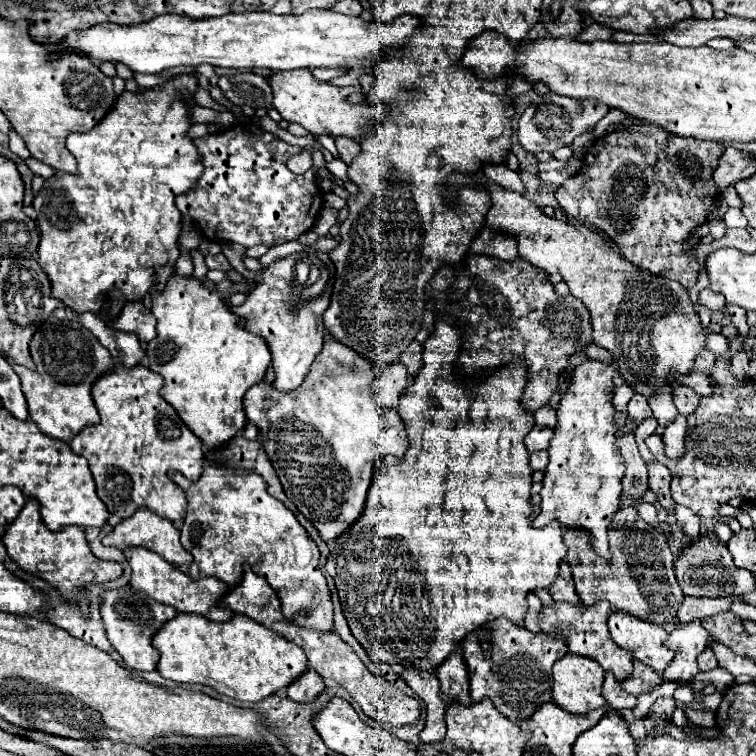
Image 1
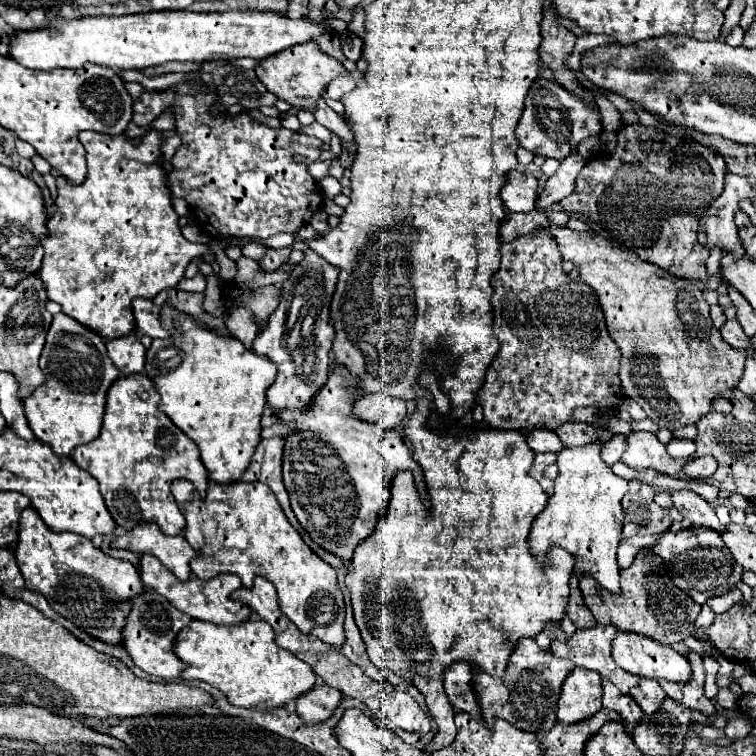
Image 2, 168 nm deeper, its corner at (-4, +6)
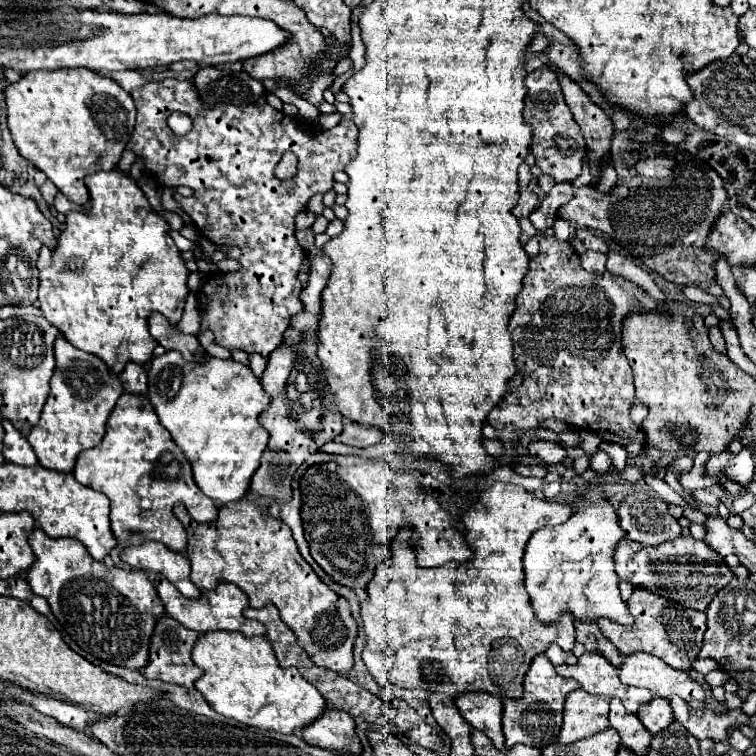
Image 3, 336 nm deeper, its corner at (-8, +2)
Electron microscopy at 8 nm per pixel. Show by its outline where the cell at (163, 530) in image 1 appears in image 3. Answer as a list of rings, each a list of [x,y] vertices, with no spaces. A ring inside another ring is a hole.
[[[144,542],[140,546],[128,546],[120,558],[132,568],[162,574],[186,598],[200,598],[200,590],[190,580],[190,562],[184,554],[176,554],[160,542]]]

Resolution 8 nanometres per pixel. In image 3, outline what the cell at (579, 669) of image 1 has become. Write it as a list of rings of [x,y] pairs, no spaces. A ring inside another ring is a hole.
[[[578,688],[566,698],[558,744],[572,744],[594,736],[608,726],[608,698],[592,698],[592,694],[584,694],[584,690]]]

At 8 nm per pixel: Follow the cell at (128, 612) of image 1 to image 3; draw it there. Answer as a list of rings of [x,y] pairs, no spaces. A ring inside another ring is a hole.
[[[164,614],[154,628],[154,636],[150,644],[150,662],[140,672],[152,680],[162,680],[162,682],[172,682],[184,688],[192,688],[194,682],[204,674],[204,670],[200,670],[190,658],[190,650],[196,644],[198,636],[200,634],[196,634],[194,630],[184,630],[184,626],[180,626],[178,622],[172,622],[172,618]]]

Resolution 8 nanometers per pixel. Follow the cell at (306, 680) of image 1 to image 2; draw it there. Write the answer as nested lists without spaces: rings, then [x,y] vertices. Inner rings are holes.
[[[316,684],[312,690],[296,698],[296,712],[308,722],[316,724],[332,716],[332,710],[340,704],[342,692],[326,684]]]

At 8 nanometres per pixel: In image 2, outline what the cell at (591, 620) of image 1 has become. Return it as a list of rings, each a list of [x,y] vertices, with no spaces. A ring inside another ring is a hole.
[[[596,624],[594,628],[576,628],[576,632],[574,632],[572,638],[568,638],[568,640],[558,640],[558,638],[556,638],[556,640],[552,642],[550,650],[552,650],[554,656],[572,660],[572,662],[574,662],[576,666],[580,666],[580,668],[588,668],[588,670],[600,672],[604,678],[608,678],[610,682],[614,682],[624,694],[628,694],[628,690],[630,690],[632,686],[636,686],[640,678],[638,678],[636,674],[630,674],[630,672],[622,670],[622,668],[614,662],[614,658],[612,658],[612,638],[614,638],[614,634],[616,634],[616,626],[614,626],[614,624],[606,624],[606,626]]]

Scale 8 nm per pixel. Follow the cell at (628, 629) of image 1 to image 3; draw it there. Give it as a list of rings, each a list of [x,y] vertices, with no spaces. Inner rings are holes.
[[[634,654],[624,658],[624,664],[618,670],[620,682],[626,686],[648,688],[654,696],[672,698],[680,696],[694,710],[704,708],[706,694],[704,688],[690,678],[690,674],[672,670],[668,664],[660,662],[656,656],[650,654]]]

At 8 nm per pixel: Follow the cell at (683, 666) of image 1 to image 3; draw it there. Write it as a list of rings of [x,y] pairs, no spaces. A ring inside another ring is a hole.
[[[672,698],[670,706],[674,710],[674,718],[696,738],[696,740],[726,740],[732,732],[734,726],[742,726],[749,724],[750,717],[744,715],[740,709],[728,714],[716,714],[708,708],[704,710],[692,710],[692,706],[688,706],[688,702],[684,702],[682,698]]]

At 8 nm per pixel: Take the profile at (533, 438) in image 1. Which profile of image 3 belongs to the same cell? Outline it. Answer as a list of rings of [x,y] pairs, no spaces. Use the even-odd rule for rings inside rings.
[[[538,440],[538,442],[532,442],[528,446],[528,450],[530,450],[532,456],[542,458],[546,464],[560,464],[566,458],[566,448],[562,444],[558,444],[558,442]]]

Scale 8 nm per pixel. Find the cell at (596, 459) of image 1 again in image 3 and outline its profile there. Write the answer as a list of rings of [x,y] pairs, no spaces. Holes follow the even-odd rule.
[[[584,484],[584,486],[588,486],[588,492],[582,494],[580,498],[576,498],[574,504],[570,504],[572,508],[576,508],[572,518],[560,526],[540,528],[536,534],[532,534],[532,538],[526,544],[524,572],[526,572],[526,590],[530,594],[532,608],[536,612],[536,618],[546,626],[556,624],[558,616],[562,612],[570,614],[574,620],[580,620],[580,622],[596,622],[600,618],[608,618],[616,624],[632,626],[634,618],[630,616],[626,602],[620,598],[620,590],[618,590],[620,580],[616,578],[614,560],[612,560],[616,542],[620,540],[620,534],[624,534],[624,532],[620,530],[616,510],[598,490],[600,486],[598,484],[596,486]]]

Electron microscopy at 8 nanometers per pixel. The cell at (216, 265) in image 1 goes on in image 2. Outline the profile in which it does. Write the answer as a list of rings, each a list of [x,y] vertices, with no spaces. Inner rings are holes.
[[[150,128],[138,144],[126,134],[110,136],[86,130],[78,134],[78,140],[86,148],[88,176],[82,184],[72,184],[64,176],[56,178],[56,212],[48,218],[48,238],[42,238],[44,260],[40,276],[44,278],[48,298],[58,302],[64,314],[106,338],[114,338],[136,328],[130,306],[134,298],[154,298],[164,288],[178,286],[178,276],[184,276],[190,258],[212,254],[212,250],[204,244],[188,242],[180,232],[178,214],[174,212],[170,198],[168,170],[158,164],[164,144],[160,130]]]

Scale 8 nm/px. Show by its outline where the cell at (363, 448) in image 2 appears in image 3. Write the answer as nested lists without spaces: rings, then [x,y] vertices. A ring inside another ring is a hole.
[[[338,456],[328,464],[310,466],[300,480],[300,490],[304,534],[312,558],[334,582],[350,590],[366,590],[380,562],[390,558],[390,546],[402,528],[414,532],[408,542],[416,550],[420,568],[472,558],[472,548],[458,532],[454,518],[436,498],[416,490],[412,470],[392,470],[386,462],[360,456]]]

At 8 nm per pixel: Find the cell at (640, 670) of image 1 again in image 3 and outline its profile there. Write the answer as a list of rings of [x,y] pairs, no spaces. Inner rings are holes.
[[[654,698],[652,702],[648,702],[648,706],[644,706],[644,710],[640,710],[638,718],[652,736],[662,732],[664,728],[668,728],[674,720],[668,700],[662,700],[662,698]]]

